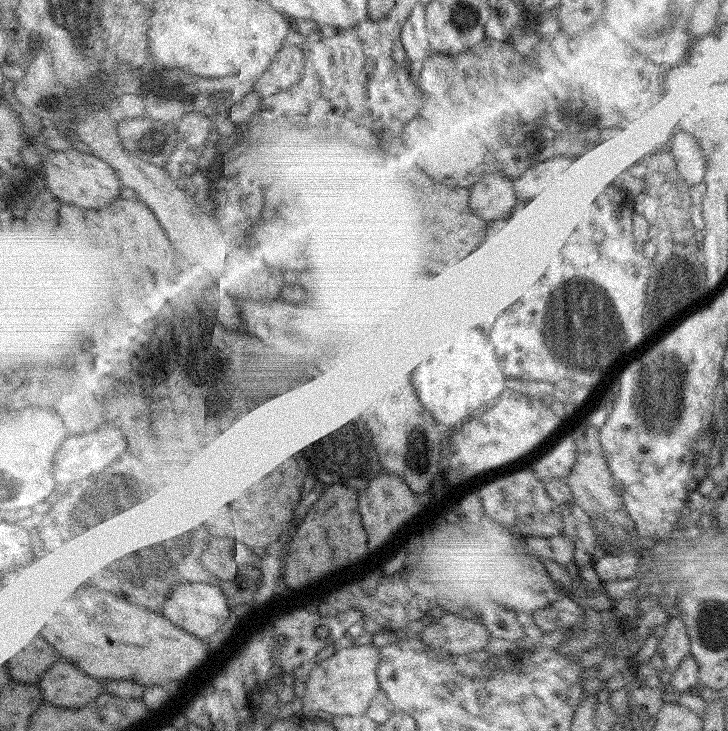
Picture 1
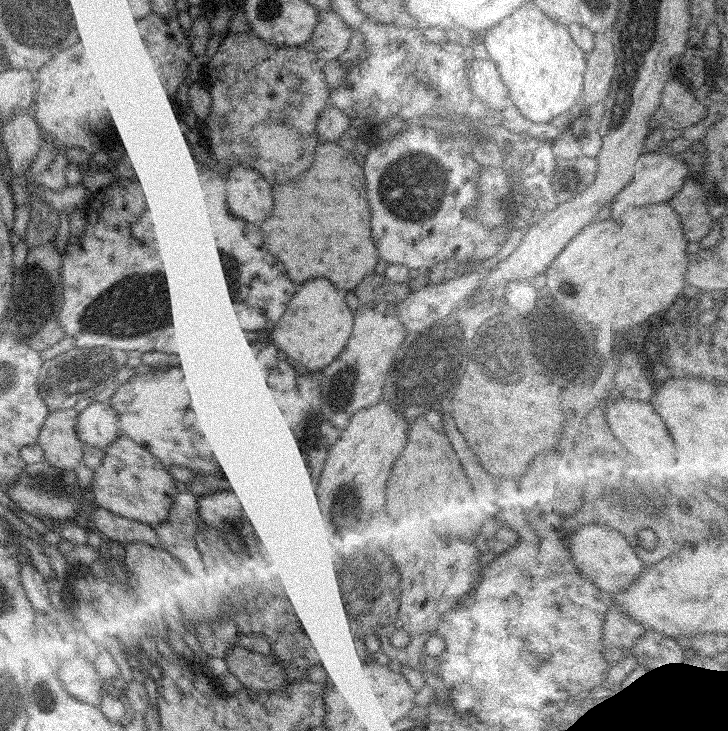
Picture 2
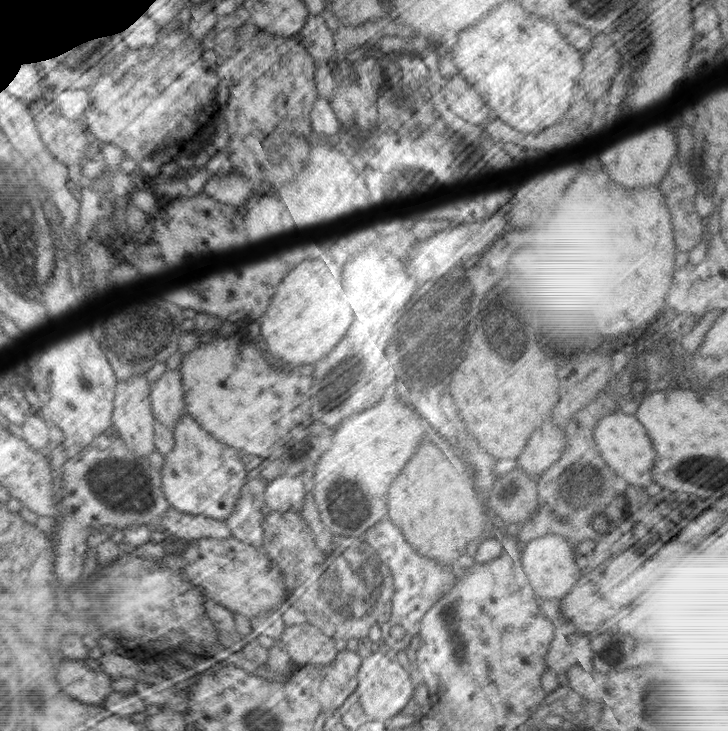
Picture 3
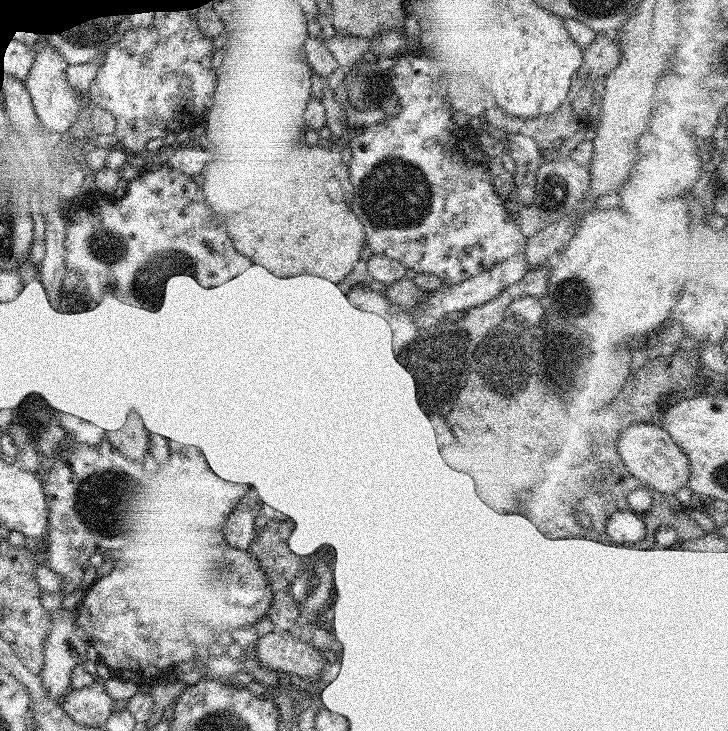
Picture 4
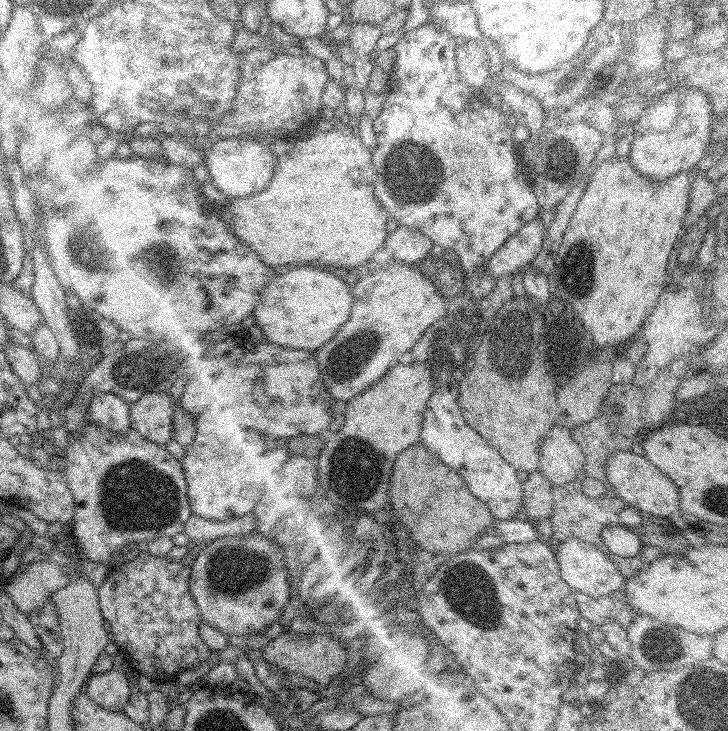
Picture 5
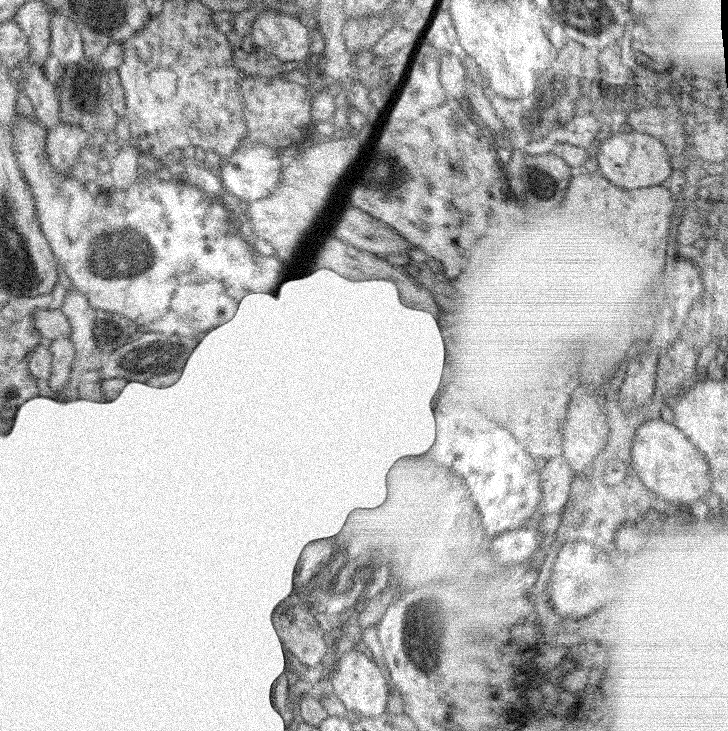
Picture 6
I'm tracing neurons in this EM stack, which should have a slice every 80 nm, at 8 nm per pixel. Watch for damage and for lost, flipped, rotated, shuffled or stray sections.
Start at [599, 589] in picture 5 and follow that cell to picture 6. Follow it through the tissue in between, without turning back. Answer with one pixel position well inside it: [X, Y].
[583, 583]

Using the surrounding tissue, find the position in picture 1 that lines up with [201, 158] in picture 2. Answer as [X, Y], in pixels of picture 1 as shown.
[531, 159]

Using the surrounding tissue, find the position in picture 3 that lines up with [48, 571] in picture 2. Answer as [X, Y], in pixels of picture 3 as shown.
[89, 569]

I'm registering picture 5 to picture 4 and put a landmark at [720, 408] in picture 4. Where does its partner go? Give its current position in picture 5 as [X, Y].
[691, 436]

